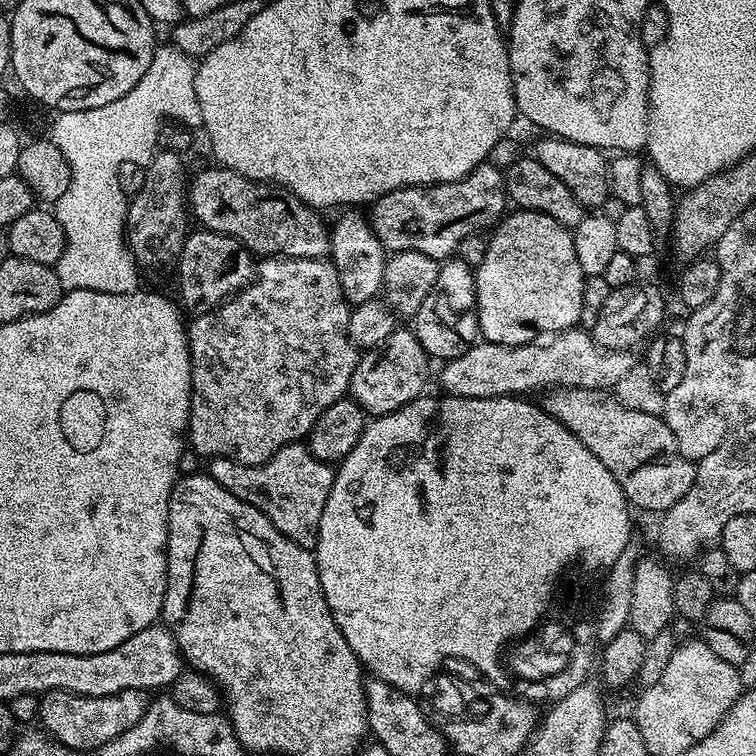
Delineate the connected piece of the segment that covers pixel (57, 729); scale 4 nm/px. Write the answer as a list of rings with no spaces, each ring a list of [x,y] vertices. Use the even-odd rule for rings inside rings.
[[[143,688],[122,690],[117,696],[79,696],[73,692],[46,692],[39,697],[39,701],[39,727],[58,744],[87,750],[100,748],[126,730],[138,726],[138,718],[146,714],[150,696]]]

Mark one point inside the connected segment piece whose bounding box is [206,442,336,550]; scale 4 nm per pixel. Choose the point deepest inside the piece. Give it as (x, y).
(291, 487)

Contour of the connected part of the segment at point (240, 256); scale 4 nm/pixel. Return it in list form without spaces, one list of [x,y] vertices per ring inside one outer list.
[[[201,228],[189,231],[176,271],[183,311],[197,316],[218,308],[224,300],[249,285],[255,275],[255,267],[251,251],[235,236]]]

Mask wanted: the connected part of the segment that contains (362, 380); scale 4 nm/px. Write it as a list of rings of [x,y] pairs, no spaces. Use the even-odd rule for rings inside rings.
[[[403,326],[397,327],[386,341],[376,348],[367,349],[359,357],[352,381],[348,387],[351,399],[362,406],[369,417],[385,416],[411,400],[417,400],[425,395],[428,384],[428,351],[418,342],[415,331],[408,332]]]

